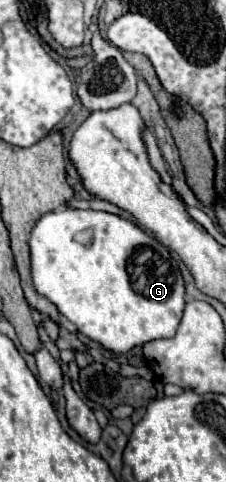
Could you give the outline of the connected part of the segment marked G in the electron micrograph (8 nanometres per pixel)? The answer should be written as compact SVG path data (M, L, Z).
M58 207L34 225L30 235L30 253L34 287L38 293L50 299L82 335L100 343L108 351L126 353L148 341L174 337L182 319L186 293L178 261L170 255L168 247L132 221L104 211Z

